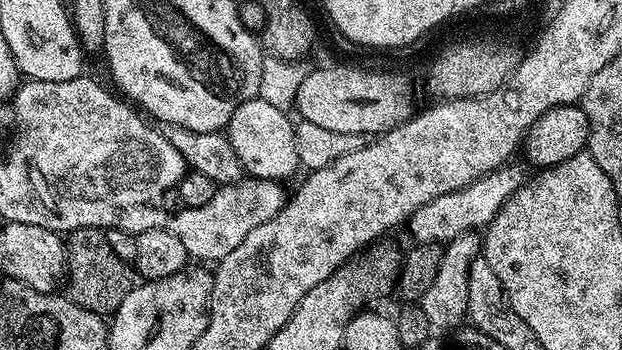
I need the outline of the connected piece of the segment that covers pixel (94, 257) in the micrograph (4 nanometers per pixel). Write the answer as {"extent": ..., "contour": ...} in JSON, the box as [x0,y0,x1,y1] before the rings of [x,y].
{"extent":[68,229,134,315],"contour":[[[75,229],[68,234],[68,300],[74,301],[76,305],[92,313],[111,315],[119,307],[119,303],[123,303],[123,299],[127,299],[134,284],[134,270],[123,259],[119,259],[119,255],[115,255],[115,251],[111,251],[111,243],[107,243],[102,230]]]}

